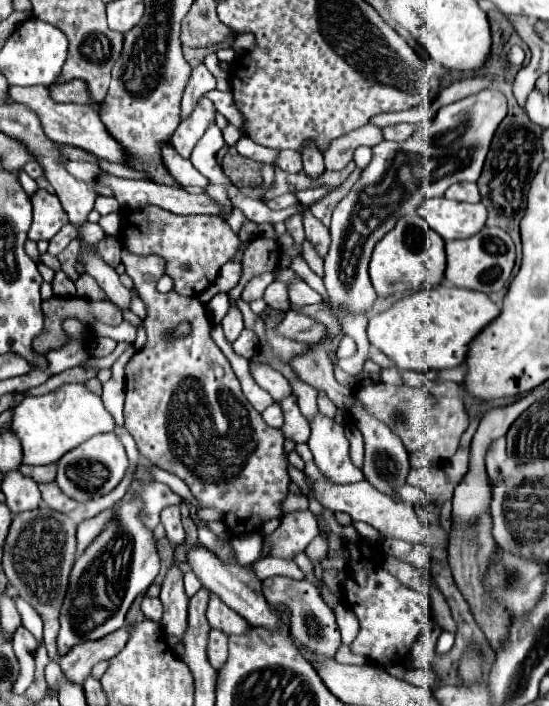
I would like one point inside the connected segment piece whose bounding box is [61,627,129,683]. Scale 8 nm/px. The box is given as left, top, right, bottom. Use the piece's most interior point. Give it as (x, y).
(77, 664)

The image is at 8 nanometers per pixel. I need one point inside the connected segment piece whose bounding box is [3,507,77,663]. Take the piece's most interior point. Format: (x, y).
(38, 554)

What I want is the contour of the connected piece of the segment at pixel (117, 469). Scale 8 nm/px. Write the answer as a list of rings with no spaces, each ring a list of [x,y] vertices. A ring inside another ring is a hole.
[[[115,433],[95,435],[95,439],[87,439],[87,443],[83,443],[83,447],[69,451],[67,455],[63,455],[63,459],[57,461],[55,483],[67,497],[71,497],[79,503],[85,503],[89,499],[97,499],[97,497],[111,493],[123,479],[127,465],[129,465],[129,461],[127,461],[125,447]]]

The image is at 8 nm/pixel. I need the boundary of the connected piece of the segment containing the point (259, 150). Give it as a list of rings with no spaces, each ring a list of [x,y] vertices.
[[[241,137],[237,141],[237,151],[243,155],[243,157],[249,157],[249,159],[257,159],[257,161],[265,161],[265,163],[275,163],[277,155],[279,155],[279,149],[271,149],[271,147],[263,147],[263,145],[257,145],[255,141],[251,141],[249,137]]]

